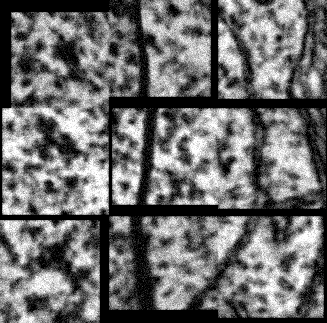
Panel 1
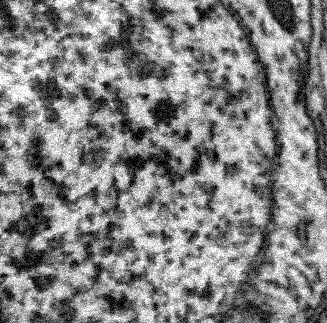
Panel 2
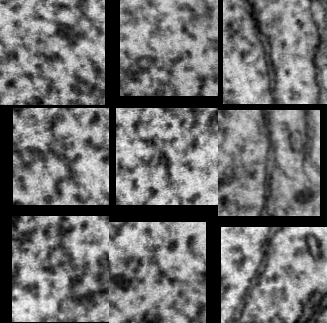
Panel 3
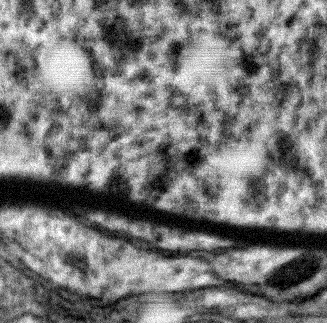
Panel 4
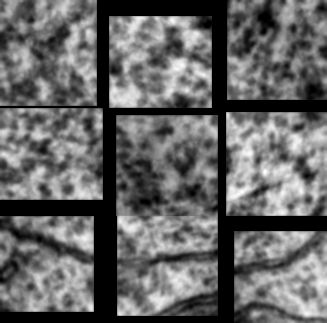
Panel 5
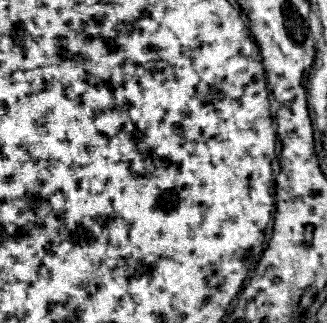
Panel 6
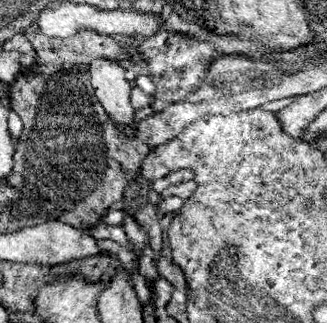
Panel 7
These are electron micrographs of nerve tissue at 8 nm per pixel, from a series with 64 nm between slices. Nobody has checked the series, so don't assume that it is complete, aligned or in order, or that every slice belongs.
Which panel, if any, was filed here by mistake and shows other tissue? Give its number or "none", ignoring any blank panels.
7

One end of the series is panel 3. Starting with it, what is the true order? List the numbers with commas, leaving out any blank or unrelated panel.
3, 6, 4, 2, 1, 5

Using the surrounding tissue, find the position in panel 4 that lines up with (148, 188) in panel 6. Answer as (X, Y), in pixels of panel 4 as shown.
(135, 168)

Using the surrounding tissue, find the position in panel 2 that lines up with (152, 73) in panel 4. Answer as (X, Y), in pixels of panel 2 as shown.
(62, 187)

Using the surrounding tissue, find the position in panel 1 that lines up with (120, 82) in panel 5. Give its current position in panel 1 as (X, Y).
(82, 179)

